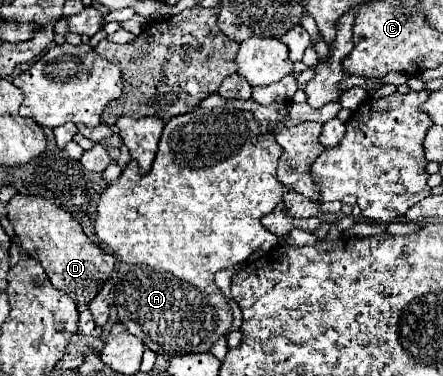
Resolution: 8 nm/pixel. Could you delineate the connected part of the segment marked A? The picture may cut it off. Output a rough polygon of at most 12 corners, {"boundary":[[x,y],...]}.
{"boundary":[[250,112],[166,122],[100,196],[118,320],[156,354],[232,328],[282,150]]}

